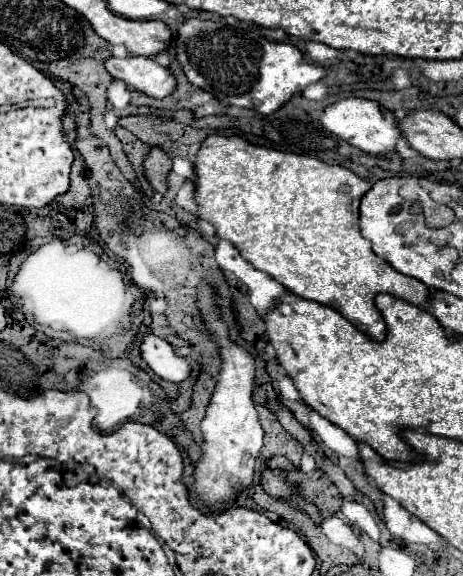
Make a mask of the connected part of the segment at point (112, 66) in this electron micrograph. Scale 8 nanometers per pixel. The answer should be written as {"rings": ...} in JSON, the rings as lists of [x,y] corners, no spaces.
{"rings":[[[132,56],[132,58],[108,58],[106,70],[116,78],[122,80],[134,90],[144,92],[150,98],[166,98],[176,90],[176,78],[172,72],[152,58]]]}

